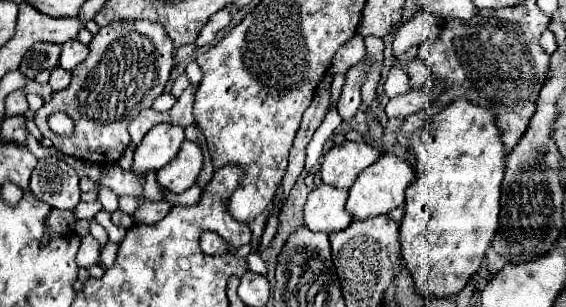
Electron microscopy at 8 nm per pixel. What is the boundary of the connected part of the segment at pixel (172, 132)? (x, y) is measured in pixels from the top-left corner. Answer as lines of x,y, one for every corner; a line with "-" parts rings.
158,124
148,130
142,142
134,150
132,171
145,176
150,170
164,168
180,150
184,142
184,128
174,124

